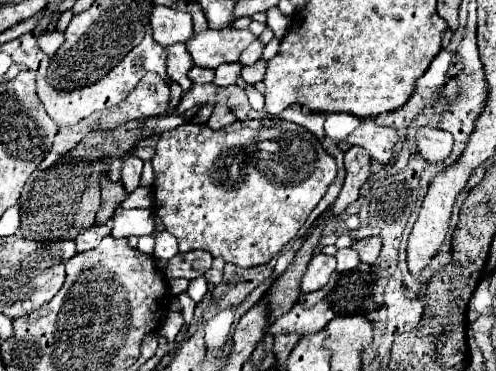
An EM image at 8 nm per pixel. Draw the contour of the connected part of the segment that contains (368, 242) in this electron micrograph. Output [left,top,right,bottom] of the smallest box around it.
[352,236,382,264]

